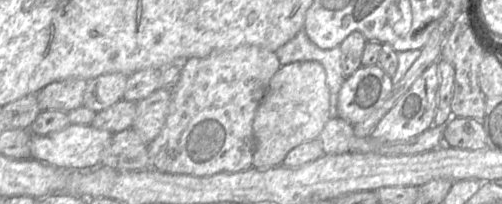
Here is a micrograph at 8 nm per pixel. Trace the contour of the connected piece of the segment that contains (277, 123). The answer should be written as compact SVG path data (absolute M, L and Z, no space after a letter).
M300 61L280 66L270 79L253 118L252 167L270 169L282 165L291 149L318 139L329 118L330 94L323 65L318 61Z

